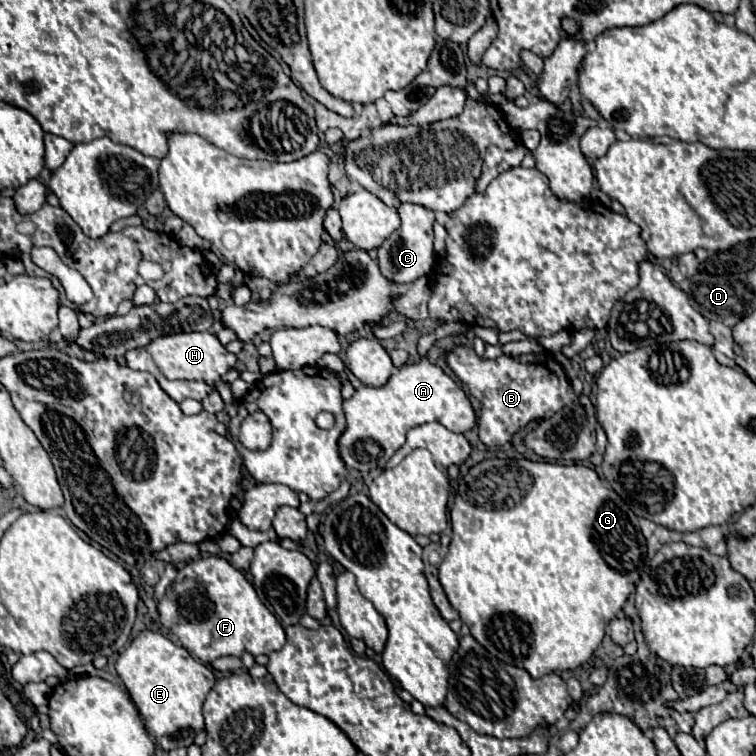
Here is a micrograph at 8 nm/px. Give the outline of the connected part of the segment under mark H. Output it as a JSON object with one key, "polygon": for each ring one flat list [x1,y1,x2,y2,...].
{"polygon":[[178,333,178,335,170,335,170,337,160,337,158,341,152,341,146,351,152,355,154,363,160,367,160,371,164,373,166,379,184,379,184,381,204,381,208,383,212,389,216,389,222,397,222,401,228,403,236,403,230,383,226,383,222,379,222,375,226,375,230,369,236,367,238,357,230,351,226,351,226,347,220,345,220,341,212,335,212,333]]}

